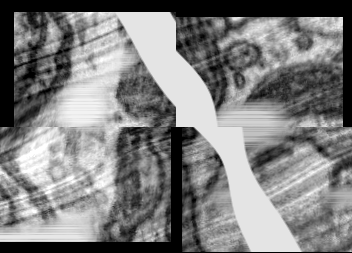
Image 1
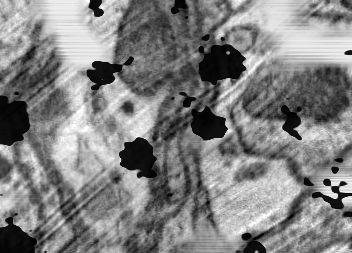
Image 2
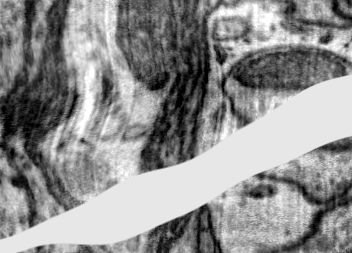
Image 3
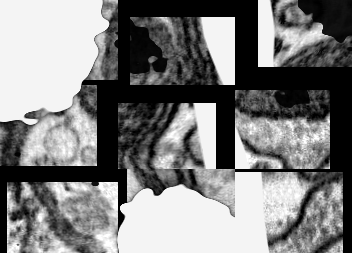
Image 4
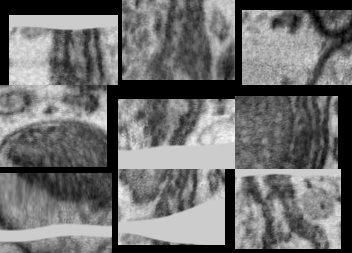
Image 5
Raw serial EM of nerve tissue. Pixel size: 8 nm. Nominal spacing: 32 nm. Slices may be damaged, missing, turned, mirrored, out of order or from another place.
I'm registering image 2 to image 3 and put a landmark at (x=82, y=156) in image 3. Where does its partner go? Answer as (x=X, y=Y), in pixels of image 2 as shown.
(x=101, y=178)

